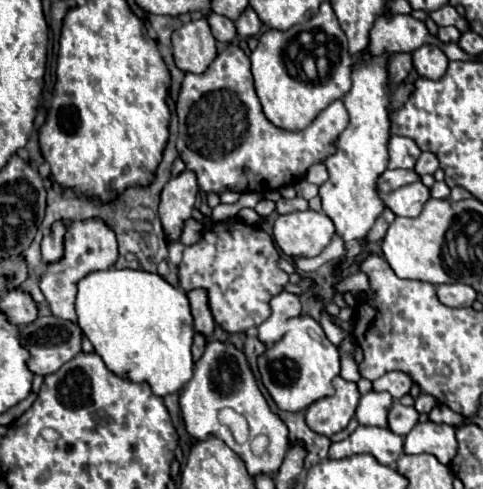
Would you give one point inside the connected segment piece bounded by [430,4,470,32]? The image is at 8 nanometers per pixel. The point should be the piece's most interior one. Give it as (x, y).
(446, 16)

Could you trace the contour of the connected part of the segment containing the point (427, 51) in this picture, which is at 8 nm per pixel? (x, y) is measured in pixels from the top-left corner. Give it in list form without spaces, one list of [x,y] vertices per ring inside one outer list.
[[[424,44],[418,50],[414,50],[412,62],[414,62],[416,72],[430,80],[442,78],[448,68],[448,58],[446,58],[444,50],[438,48],[436,44]]]

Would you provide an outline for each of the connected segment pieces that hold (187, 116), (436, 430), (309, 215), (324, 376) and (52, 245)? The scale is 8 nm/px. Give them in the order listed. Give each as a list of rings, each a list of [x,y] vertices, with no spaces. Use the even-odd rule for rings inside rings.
[[[236,42],[228,44],[202,74],[194,74],[194,72],[186,74],[176,102],[176,114],[178,114],[176,148],[186,168],[196,174],[198,186],[204,192],[218,192],[218,194],[228,188],[234,188],[238,192],[266,192],[300,182],[312,164],[322,162],[330,154],[334,154],[338,134],[342,134],[342,130],[346,130],[348,126],[348,110],[342,100],[332,102],[326,110],[322,110],[316,116],[316,120],[308,128],[300,132],[280,130],[274,124],[270,124],[254,92],[250,60],[244,54],[244,50],[236,46]]]
[[[418,422],[414,430],[404,438],[406,454],[432,454],[442,464],[450,464],[458,452],[458,442],[454,434],[454,426],[434,424],[434,422]]]
[[[306,210],[278,216],[274,240],[288,258],[314,258],[334,236],[334,222],[322,212]]]
[[[312,316],[290,318],[288,330],[280,342],[270,346],[258,358],[260,380],[278,404],[280,410],[298,412],[306,410],[312,402],[334,394],[332,380],[340,374],[340,352],[326,338],[322,326]],[[292,364],[292,368],[290,368]]]
[[[54,222],[48,236],[42,238],[42,260],[44,262],[56,262],[56,260],[62,258],[64,232],[66,232],[66,224],[64,222]]]

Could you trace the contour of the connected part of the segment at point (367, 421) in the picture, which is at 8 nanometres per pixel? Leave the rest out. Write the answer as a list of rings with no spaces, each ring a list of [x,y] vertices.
[[[368,392],[360,398],[360,404],[356,408],[356,420],[362,426],[380,426],[386,428],[388,420],[386,414],[392,406],[392,398],[388,392]]]

